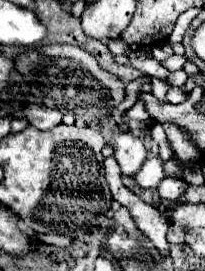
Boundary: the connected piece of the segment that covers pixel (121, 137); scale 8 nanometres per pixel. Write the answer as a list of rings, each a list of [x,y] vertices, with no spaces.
[[[119,133],[113,137],[111,145],[115,149],[113,157],[121,167],[121,175],[135,177],[147,159],[147,149],[143,141],[131,133]]]

